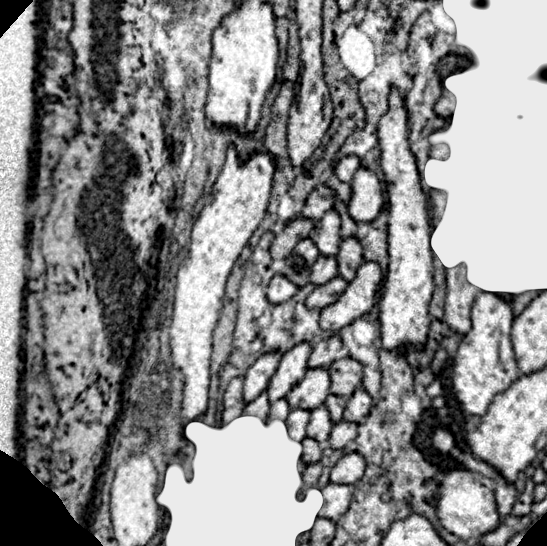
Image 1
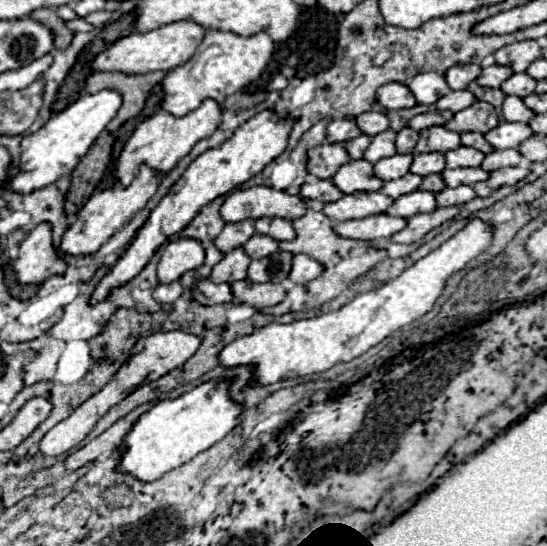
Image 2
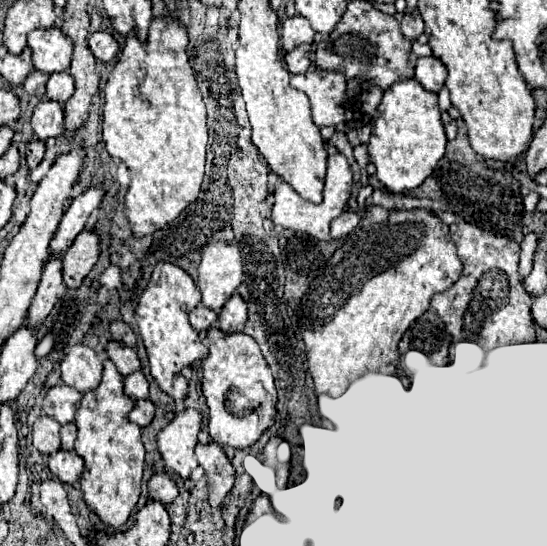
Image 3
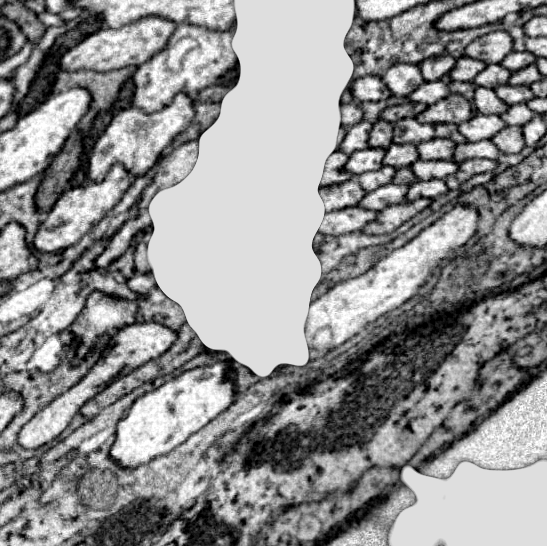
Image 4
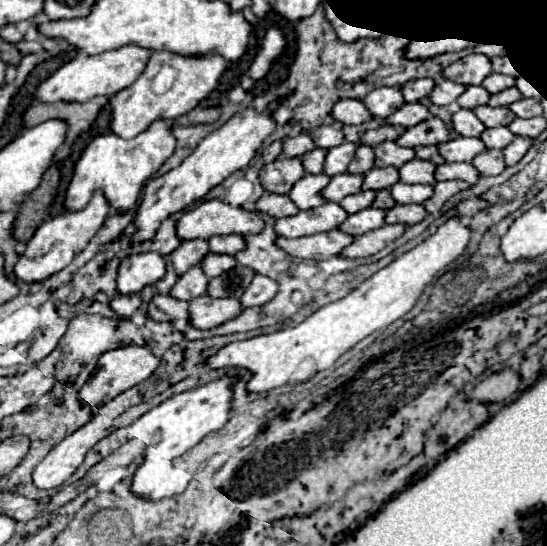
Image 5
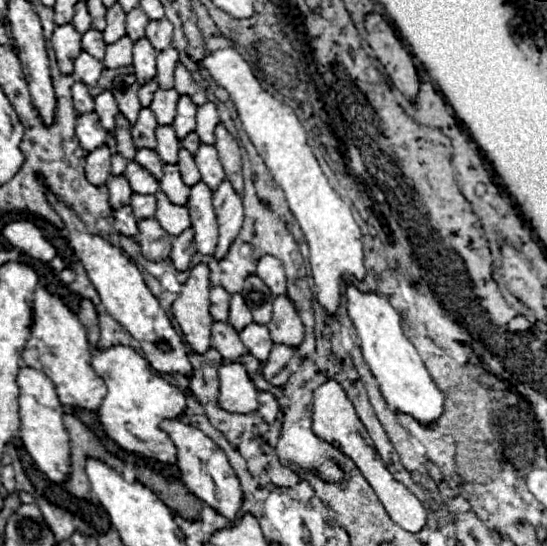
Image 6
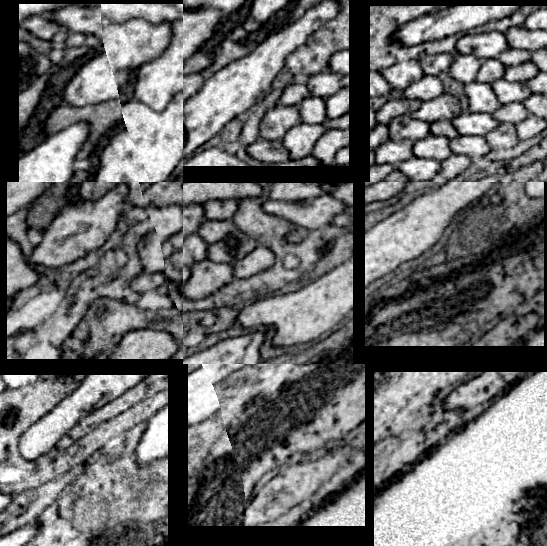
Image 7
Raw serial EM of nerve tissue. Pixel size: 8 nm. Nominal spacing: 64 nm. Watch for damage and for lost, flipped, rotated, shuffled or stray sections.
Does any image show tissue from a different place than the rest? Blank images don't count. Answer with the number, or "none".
3

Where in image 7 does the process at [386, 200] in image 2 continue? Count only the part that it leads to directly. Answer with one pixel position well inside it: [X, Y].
[297, 189]

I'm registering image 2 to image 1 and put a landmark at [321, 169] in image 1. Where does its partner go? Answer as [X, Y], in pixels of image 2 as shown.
[187, 313]

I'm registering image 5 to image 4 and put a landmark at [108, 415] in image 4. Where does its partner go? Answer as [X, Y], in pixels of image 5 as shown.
[119, 456]

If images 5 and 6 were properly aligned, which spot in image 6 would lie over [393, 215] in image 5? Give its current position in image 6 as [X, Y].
[204, 131]

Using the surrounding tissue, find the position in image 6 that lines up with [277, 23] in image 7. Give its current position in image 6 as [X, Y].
[54, 234]

